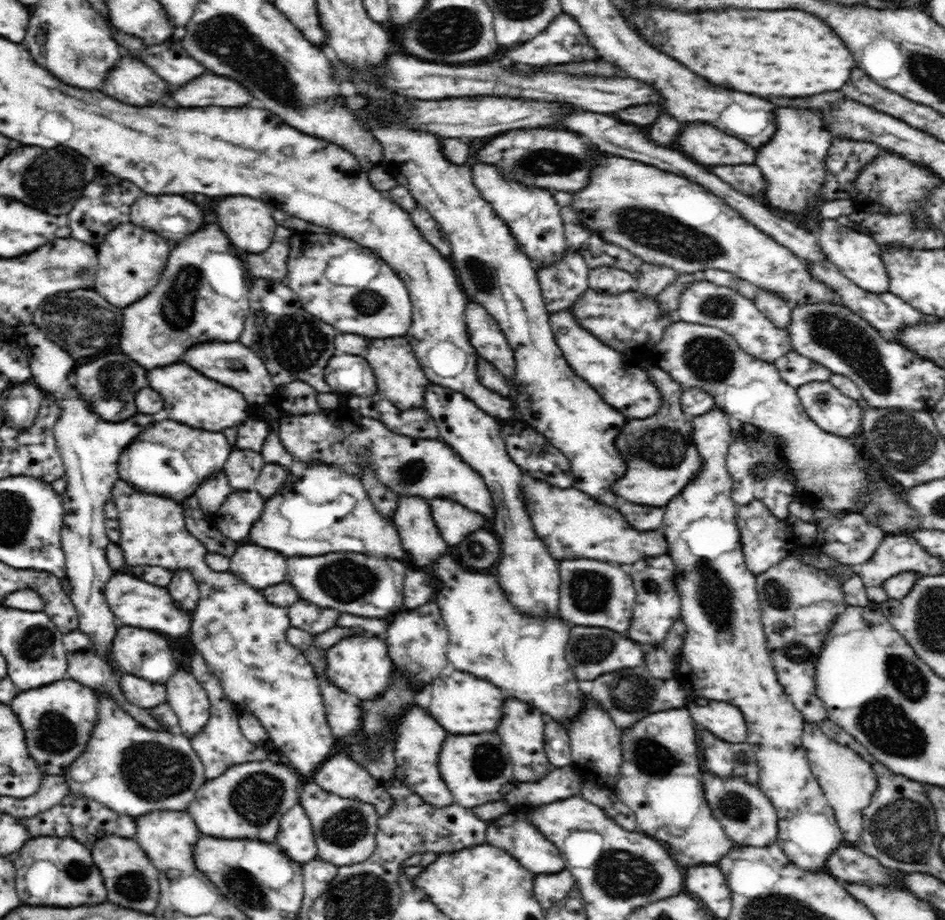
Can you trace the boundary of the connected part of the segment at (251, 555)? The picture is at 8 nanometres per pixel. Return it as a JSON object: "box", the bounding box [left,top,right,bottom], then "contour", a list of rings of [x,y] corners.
{"box":[230,544,286,590],"contour":[[[256,544],[240,546],[230,558],[230,572],[260,590],[286,580],[286,556]]]}

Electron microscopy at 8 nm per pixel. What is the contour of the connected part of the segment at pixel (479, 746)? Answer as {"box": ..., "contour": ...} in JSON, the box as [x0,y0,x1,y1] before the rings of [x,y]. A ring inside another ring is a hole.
{"box":[438,734,516,808],"contour":[[[474,734],[474,736],[448,736],[442,746],[442,758],[438,758],[438,769],[445,784],[452,792],[454,803],[463,808],[474,808],[504,798],[514,790],[516,784],[512,776],[512,764],[508,751],[500,736]]]}

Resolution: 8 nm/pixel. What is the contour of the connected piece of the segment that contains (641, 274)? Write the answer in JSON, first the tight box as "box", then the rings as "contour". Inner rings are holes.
{"box":[634,263,678,297],"contour":[[[644,263],[640,270],[634,273],[636,289],[646,292],[647,296],[656,297],[676,280],[677,275],[678,272],[672,268]]]}

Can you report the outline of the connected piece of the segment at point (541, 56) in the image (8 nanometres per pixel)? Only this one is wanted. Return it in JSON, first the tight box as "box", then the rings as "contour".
{"box":[504,14,598,66],"contour":[[[559,14],[550,22],[546,30],[534,37],[534,40],[526,41],[520,48],[508,50],[504,56],[514,64],[528,64],[528,66],[552,66],[552,64],[570,64],[570,62],[582,62],[582,60],[596,60],[598,54],[594,48],[590,48],[590,42],[582,34],[579,24],[566,15]]]}

